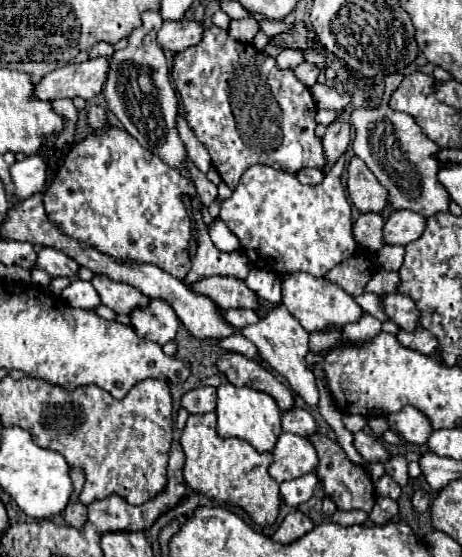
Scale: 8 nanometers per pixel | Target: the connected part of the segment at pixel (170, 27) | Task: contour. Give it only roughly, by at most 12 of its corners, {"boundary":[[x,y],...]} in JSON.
{"boundary":[[164,22],[158,46],[182,52],[202,38],[202,24]]}

